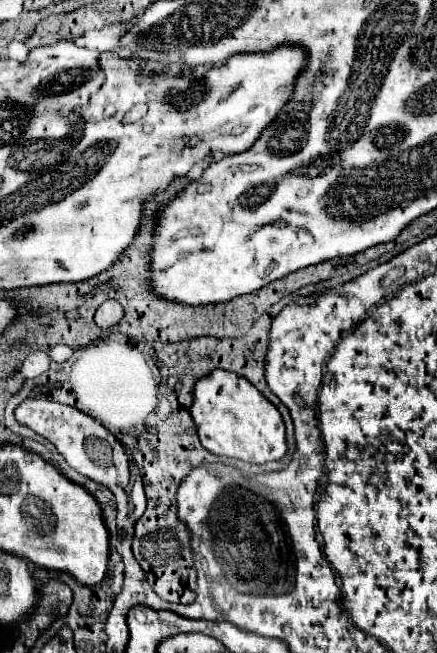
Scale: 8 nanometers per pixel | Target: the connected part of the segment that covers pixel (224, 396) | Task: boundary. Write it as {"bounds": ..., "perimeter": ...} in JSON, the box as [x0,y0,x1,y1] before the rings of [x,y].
{"bounds":[191,369,287,465],"perimeter":[[[217,369],[197,381],[193,395],[191,417],[197,425],[201,445],[209,453],[255,465],[281,461],[287,455],[285,423],[281,413],[245,377]]]}

